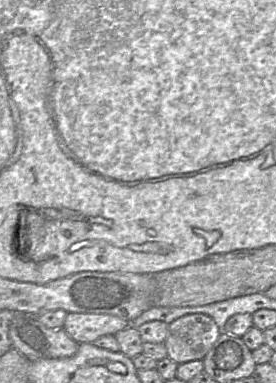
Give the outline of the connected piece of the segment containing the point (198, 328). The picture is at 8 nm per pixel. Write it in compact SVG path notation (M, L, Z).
M208 315L182 316L168 325L164 341L167 357L178 365L203 360L220 334L217 324Z

